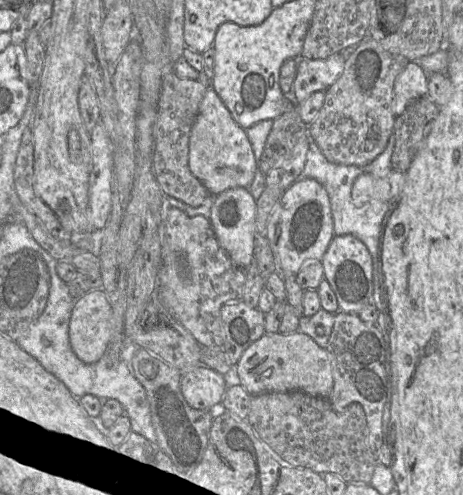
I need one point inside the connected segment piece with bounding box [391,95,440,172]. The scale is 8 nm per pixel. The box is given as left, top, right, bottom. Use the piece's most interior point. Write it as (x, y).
(411, 128)

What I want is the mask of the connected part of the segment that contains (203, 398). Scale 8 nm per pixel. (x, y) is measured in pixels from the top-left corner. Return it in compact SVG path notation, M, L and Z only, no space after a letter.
M203 364L182 372L181 392L192 408L210 410L224 399L228 387L223 374Z

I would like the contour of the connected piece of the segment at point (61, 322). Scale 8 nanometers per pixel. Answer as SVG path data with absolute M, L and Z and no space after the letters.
M56 269L55 272L50 270L49 275L50 286L45 309L23 336L16 340L17 344L63 382L76 398L91 394L101 400L110 398L118 400L124 408L124 414L130 419L131 431L142 435L152 444L157 444L146 391L134 376L130 366L130 352L133 345L127 341L123 350L108 347L95 363L82 362L72 350L69 340L69 323L75 299L70 295L67 283L58 276Z

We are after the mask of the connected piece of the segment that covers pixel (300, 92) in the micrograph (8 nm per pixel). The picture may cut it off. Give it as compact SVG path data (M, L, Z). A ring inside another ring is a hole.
M340 53L325 59L299 59L292 84L292 99L300 104L312 93L326 91L341 76L345 61Z

